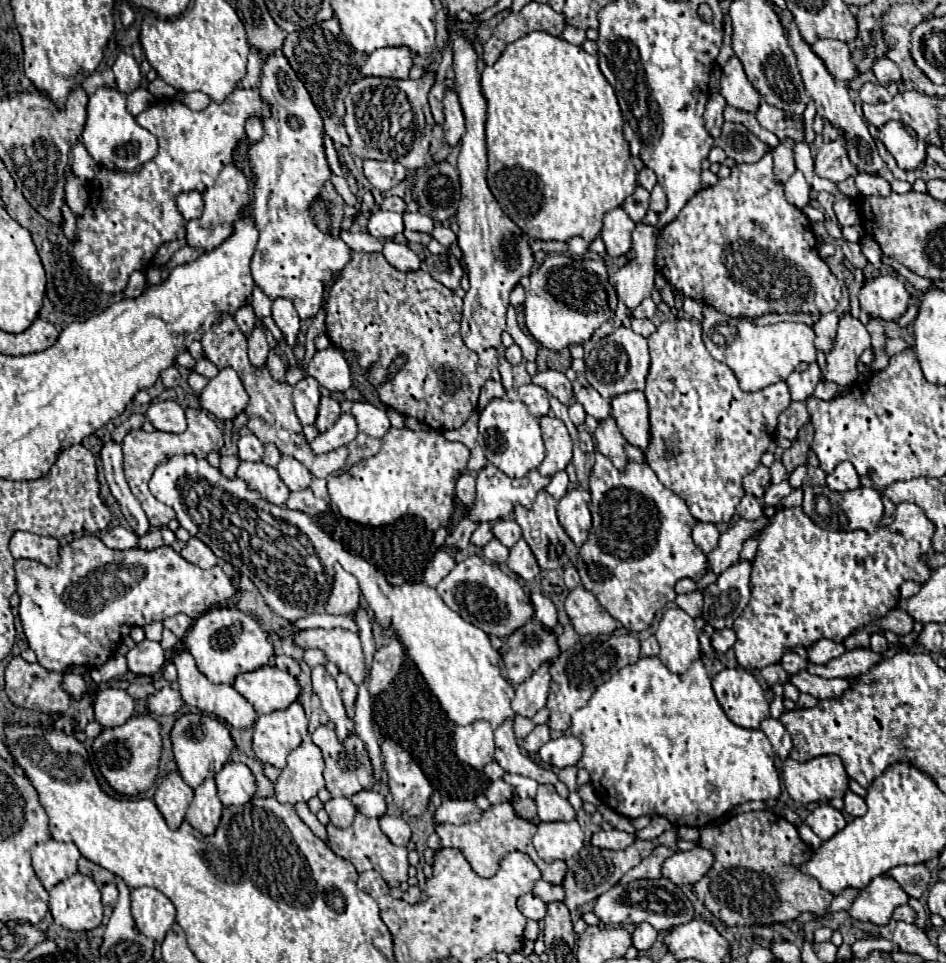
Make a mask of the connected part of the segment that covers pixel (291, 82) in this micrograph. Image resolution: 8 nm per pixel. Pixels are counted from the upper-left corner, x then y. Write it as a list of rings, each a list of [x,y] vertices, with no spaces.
[[[276,50],[270,56],[266,56],[262,64],[262,76],[260,76],[260,94],[264,100],[270,102],[272,110],[270,110],[270,118],[264,120],[266,136],[260,142],[252,144],[252,148],[248,150],[250,168],[256,178],[252,214],[256,218],[256,226],[260,232],[256,254],[252,258],[252,278],[256,286],[270,300],[288,298],[294,304],[298,316],[304,320],[318,314],[322,306],[322,290],[330,282],[332,274],[336,270],[342,270],[348,264],[350,248],[340,238],[318,230],[318,226],[310,218],[310,210],[308,210],[310,204],[320,196],[324,182],[330,180],[330,166],[326,162],[326,154],[322,146],[324,126],[316,106],[312,104],[308,90],[304,88],[296,72],[290,68],[282,50]]]

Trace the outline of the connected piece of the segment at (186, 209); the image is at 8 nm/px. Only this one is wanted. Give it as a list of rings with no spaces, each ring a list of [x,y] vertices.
[[[192,190],[192,192],[184,192],[178,196],[178,210],[186,220],[192,218],[200,218],[202,210],[204,210],[204,202],[202,202],[202,194]]]

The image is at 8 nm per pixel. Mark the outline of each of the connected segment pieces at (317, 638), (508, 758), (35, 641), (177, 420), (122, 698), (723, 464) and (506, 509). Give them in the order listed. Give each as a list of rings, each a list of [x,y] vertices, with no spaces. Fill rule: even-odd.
[[[344,628],[302,630],[294,636],[294,646],[302,650],[308,650],[308,648],[322,650],[326,658],[338,666],[340,672],[352,678],[354,684],[360,684],[366,676],[360,638],[350,630],[344,630]]]
[[[506,720],[494,732],[494,740],[496,740],[494,760],[506,772],[529,776],[539,784],[556,784],[558,782],[554,772],[550,772],[548,768],[538,766],[536,762],[532,762],[528,756],[524,756],[520,752],[518,744],[516,744],[516,738],[514,738],[514,730],[512,730],[512,720]]]
[[[84,536],[84,538],[76,538],[72,540],[70,544],[62,546],[60,548],[60,564],[48,568],[36,560],[16,560],[14,564],[16,568],[16,584],[18,584],[18,594],[20,594],[20,606],[18,606],[18,616],[20,616],[20,622],[22,622],[22,628],[24,628],[24,634],[26,634],[26,640],[30,644],[30,648],[34,650],[36,658],[38,658],[38,664],[42,664],[46,670],[50,672],[66,672],[66,668],[70,666],[88,666],[88,668],[98,668],[102,666],[112,654],[114,654],[114,648],[116,648],[116,640],[121,640],[121,628],[124,624],[128,626],[146,626],[150,622],[162,622],[164,618],[170,618],[170,616],[176,616],[176,614],[186,614],[190,618],[198,618],[200,614],[208,612],[212,606],[218,606],[220,602],[226,604],[234,594],[236,594],[236,588],[232,586],[232,580],[222,572],[220,566],[214,566],[210,570],[202,570],[190,562],[186,562],[174,548],[170,546],[162,546],[162,548],[156,548],[156,550],[142,550],[142,548],[132,548],[132,550],[110,550],[108,546],[102,544],[102,540],[98,536]]]
[[[164,400],[164,402],[152,402],[150,408],[144,412],[146,420],[162,432],[184,432],[186,430],[186,416],[184,410],[172,402],[172,400]]]
[[[116,688],[100,690],[94,700],[94,720],[102,728],[116,728],[124,724],[134,712],[134,700]]]
[[[664,320],[648,338],[648,346],[652,364],[644,390],[650,410],[650,444],[644,450],[646,464],[666,488],[688,504],[694,520],[710,524],[730,522],[744,496],[742,478],[760,464],[760,456],[768,450],[770,440],[774,438],[780,412],[790,406],[788,386],[786,382],[776,382],[758,392],[740,390],[734,372],[726,364],[714,360],[706,350],[702,342],[702,326],[696,320]]]
[[[488,464],[486,468],[480,470],[480,474],[476,478],[476,498],[470,508],[464,506],[464,516],[472,522],[494,522],[494,520],[506,518],[512,512],[514,504],[522,504],[522,506],[530,508],[538,490],[546,488],[548,482],[550,482],[550,478],[542,476],[538,470],[530,470],[522,478],[510,478],[504,472],[500,472],[496,466]]]

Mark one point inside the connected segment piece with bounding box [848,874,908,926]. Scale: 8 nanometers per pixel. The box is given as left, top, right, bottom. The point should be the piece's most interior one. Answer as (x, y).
(877, 901)

